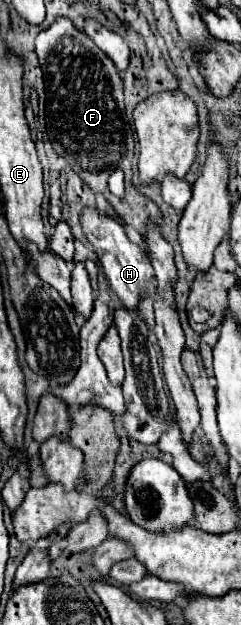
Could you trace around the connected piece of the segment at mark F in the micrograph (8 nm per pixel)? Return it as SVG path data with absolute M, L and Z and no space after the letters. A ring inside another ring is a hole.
M57 18L49 28L41 30L35 40L35 52L45 80L45 106L47 106L47 134L59 156L69 160L77 176L81 176L93 192L99 192L113 204L115 212L135 228L145 234L145 222L161 220L161 210L157 204L133 188L133 130L125 116L123 104L123 80L111 58L103 54L87 38L83 30L77 30L69 18ZM115 168L125 172L125 196L117 198L107 188L107 178Z

